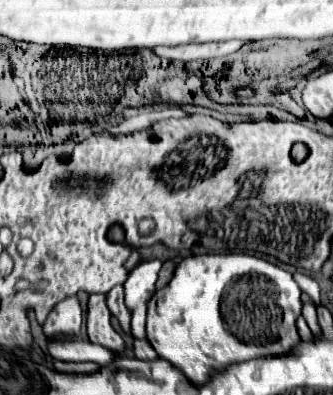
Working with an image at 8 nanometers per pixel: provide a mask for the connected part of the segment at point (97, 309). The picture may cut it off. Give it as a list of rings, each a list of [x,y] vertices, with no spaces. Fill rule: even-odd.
[[[89,295],[89,311],[87,311],[87,333],[89,341],[103,345],[115,353],[121,353],[125,349],[123,337],[111,327],[109,323],[111,313],[107,309],[105,295]]]

